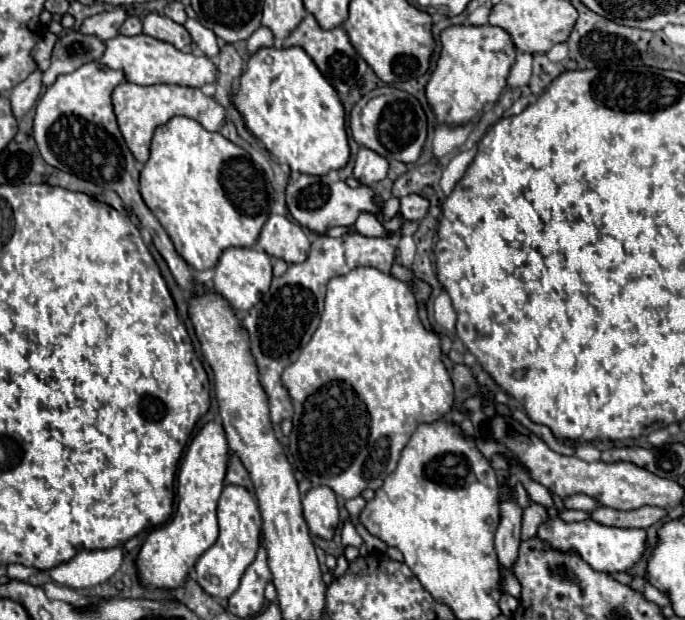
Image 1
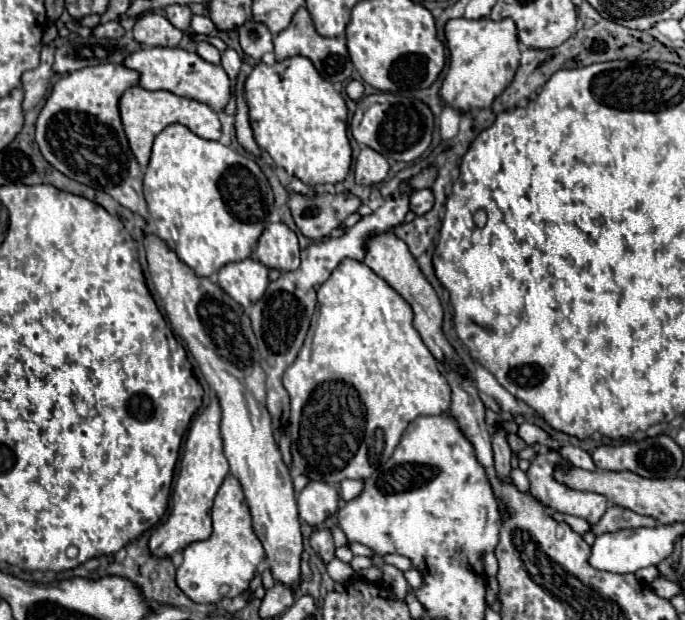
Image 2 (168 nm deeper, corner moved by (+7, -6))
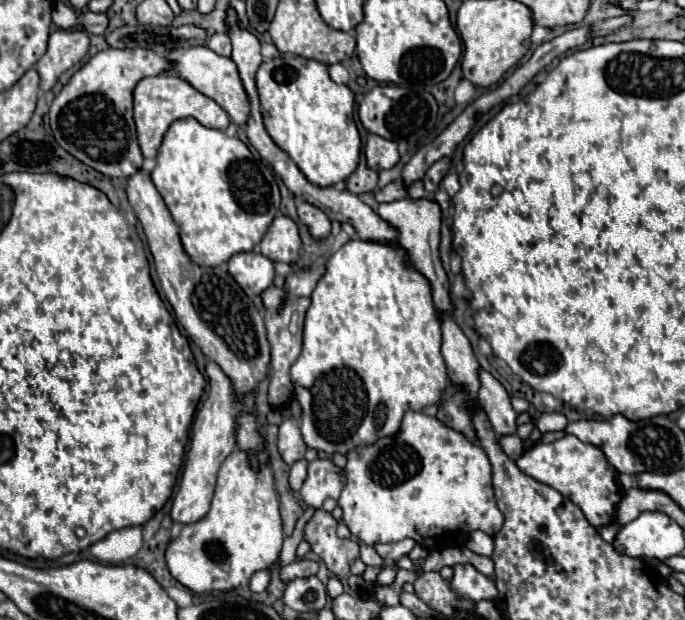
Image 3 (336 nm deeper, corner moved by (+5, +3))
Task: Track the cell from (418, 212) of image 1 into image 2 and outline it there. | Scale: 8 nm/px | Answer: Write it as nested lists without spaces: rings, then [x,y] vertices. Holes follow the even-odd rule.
[[[430,188],[418,190],[410,196],[410,210],[414,210],[416,214],[426,214],[432,206],[434,206],[434,194]]]

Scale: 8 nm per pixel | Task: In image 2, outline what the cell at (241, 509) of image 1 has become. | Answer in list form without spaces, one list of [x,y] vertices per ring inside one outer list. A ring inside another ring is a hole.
[[[228,474],[214,498],[212,506],[212,536],[202,542],[192,542],[182,550],[182,564],[176,568],[176,586],[194,602],[218,602],[226,596],[236,598],[248,590],[266,552],[252,528],[250,510],[240,482]]]

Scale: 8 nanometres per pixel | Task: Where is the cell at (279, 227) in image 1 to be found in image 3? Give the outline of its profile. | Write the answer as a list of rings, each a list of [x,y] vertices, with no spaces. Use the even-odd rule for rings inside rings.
[[[286,215],[274,217],[264,239],[260,241],[262,255],[272,259],[274,263],[276,261],[294,263],[300,255],[300,249],[302,249],[302,243],[298,235],[298,225]]]

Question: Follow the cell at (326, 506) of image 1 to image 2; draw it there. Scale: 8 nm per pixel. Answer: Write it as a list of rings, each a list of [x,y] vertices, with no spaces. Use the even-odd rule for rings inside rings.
[[[308,482],[298,494],[298,514],[310,526],[322,524],[338,510],[338,490],[326,482]]]

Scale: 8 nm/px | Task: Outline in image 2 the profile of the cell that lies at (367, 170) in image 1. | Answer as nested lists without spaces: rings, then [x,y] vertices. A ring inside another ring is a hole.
[[[364,146],[356,160],[356,166],[354,166],[356,184],[372,186],[372,184],[384,182],[384,178],[388,176],[388,170],[390,170],[388,160],[382,154],[378,154],[376,150]]]

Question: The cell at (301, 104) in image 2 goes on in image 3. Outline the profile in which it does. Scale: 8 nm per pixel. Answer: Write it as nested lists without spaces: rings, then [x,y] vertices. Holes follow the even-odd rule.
[[[298,55],[264,61],[256,73],[264,127],[310,183],[328,187],[344,181],[358,167],[360,135],[354,123],[354,95],[346,85],[330,79],[328,67]]]

